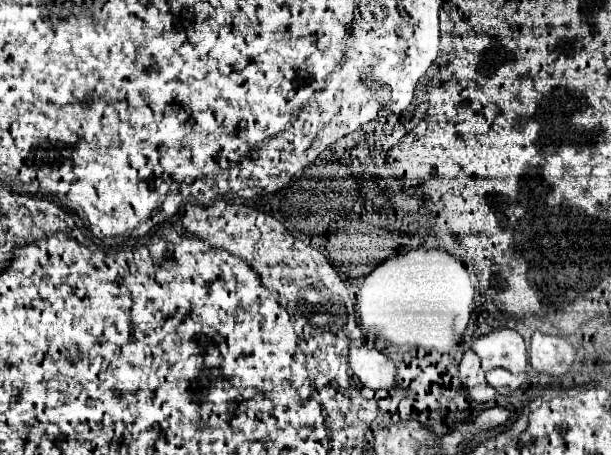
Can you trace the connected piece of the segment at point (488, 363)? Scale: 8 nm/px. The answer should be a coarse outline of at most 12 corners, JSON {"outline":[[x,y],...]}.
{"outline":[[495,330],[473,344],[483,370],[527,370],[525,340]]}

